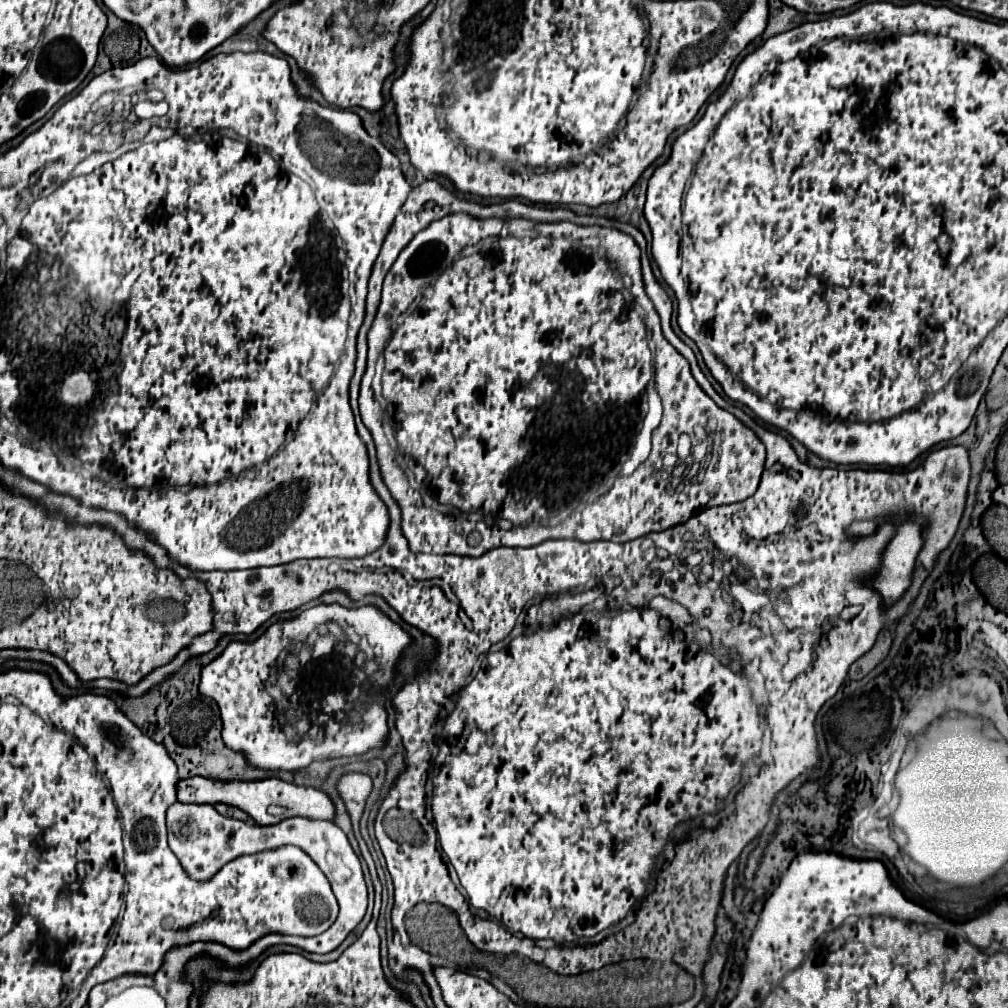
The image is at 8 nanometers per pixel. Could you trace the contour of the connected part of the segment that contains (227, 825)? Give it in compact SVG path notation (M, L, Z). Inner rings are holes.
M175 802L167 810L169 848L175 852L187 874L195 880L209 880L223 864L243 854L257 854L281 846L281 828L247 824L243 820L221 816L211 804L181 804Z

